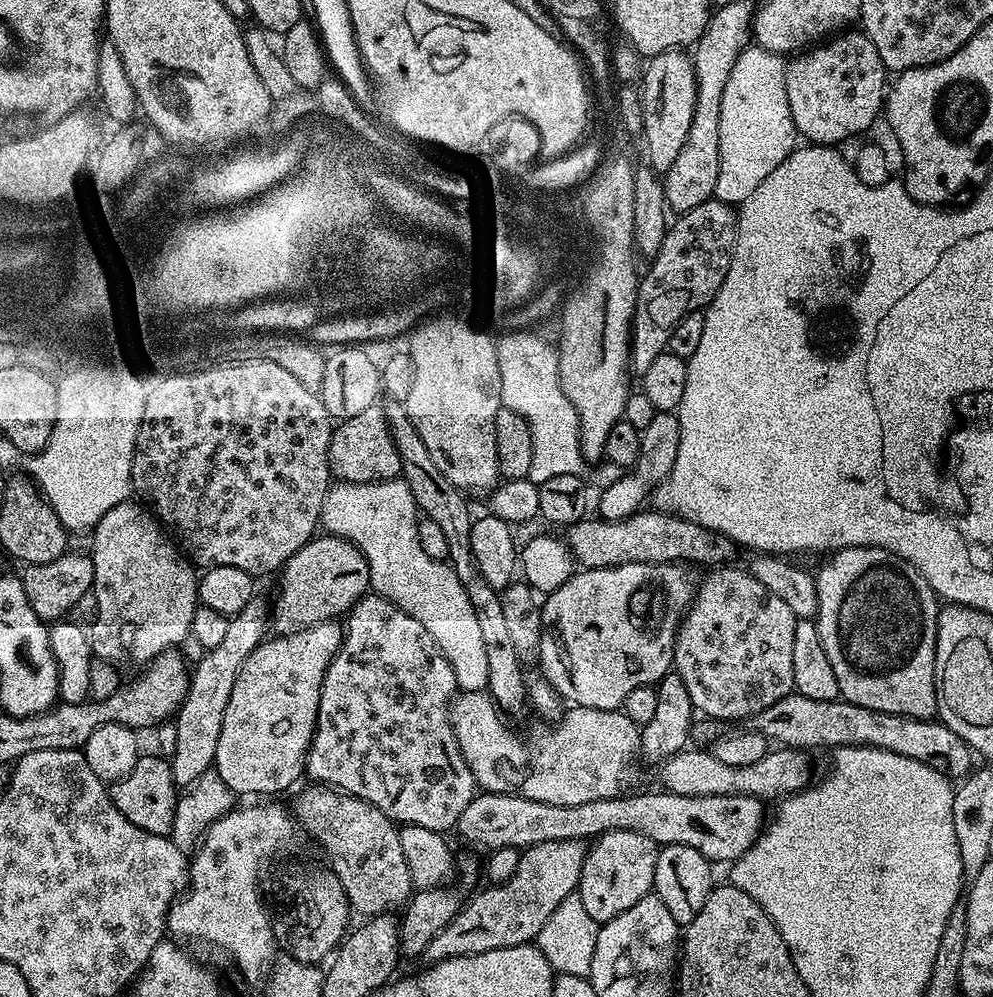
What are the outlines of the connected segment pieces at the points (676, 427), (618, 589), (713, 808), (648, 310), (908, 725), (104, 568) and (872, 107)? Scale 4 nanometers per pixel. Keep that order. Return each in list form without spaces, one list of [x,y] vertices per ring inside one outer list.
[[[658,414],[640,433],[640,449],[638,462],[630,470],[630,474],[621,475],[612,484],[603,485],[600,496],[599,519],[624,520],[645,507],[644,499],[665,479],[671,477],[674,462],[678,458],[678,442],[680,441],[680,417],[676,414]]]
[[[687,563],[623,564],[609,568],[586,568],[573,571],[562,585],[543,597],[540,613],[545,633],[556,632],[556,640],[545,635],[538,649],[539,675],[569,705],[594,710],[617,711],[630,690],[655,685],[673,667],[672,655],[676,633],[685,614],[696,599],[698,576]]]
[[[663,790],[644,792],[641,796],[628,795],[602,798],[577,806],[550,806],[521,796],[504,795],[501,792],[480,794],[473,797],[471,804],[466,806],[466,810],[459,816],[456,832],[468,845],[482,852],[489,852],[498,848],[523,850],[544,841],[588,840],[601,836],[604,832],[630,830],[650,838],[657,846],[665,844],[690,846],[690,850],[698,850],[698,854],[702,854],[710,862],[717,862],[716,860],[731,862],[744,854],[760,837],[766,823],[766,812],[764,816],[766,804],[757,796],[687,796]]]
[[[715,198],[702,202],[703,207],[694,206],[694,210],[677,215],[668,225],[672,235],[665,234],[662,246],[656,256],[651,257],[648,273],[643,273],[640,289],[636,291],[636,313],[632,319],[632,343],[630,345],[630,368],[633,373],[642,374],[650,370],[654,358],[668,347],[668,339],[677,322],[686,314],[699,312],[718,294],[726,274],[730,270],[728,245],[732,242],[732,216],[722,207],[723,201]]]
[[[793,694],[775,700],[766,710],[751,717],[751,727],[762,733],[770,742],[785,748],[881,748],[890,754],[902,754],[902,758],[914,758],[934,770],[944,773],[949,780],[960,782],[973,771],[974,749],[950,726],[941,724],[939,719],[919,720],[898,714],[886,714],[878,710],[866,710],[866,706],[854,706],[849,700],[837,698],[818,702]]]
[[[127,500],[108,510],[92,529],[91,536],[95,578],[92,599],[96,602],[96,618],[89,631],[93,655],[116,668],[141,667],[161,653],[182,645],[191,633],[193,614],[200,604],[199,577],[167,529],[141,503]]]
[[[844,30],[839,34],[833,35],[827,42],[817,43],[815,46],[809,47],[807,50],[801,51],[799,54],[793,55],[791,59],[787,61],[785,70],[785,86],[786,97],[789,102],[790,114],[793,118],[793,124],[796,127],[797,133],[801,137],[804,136],[809,145],[823,144],[825,146],[836,146],[841,142],[839,140],[848,140],[851,136],[856,136],[859,132],[864,132],[872,123],[876,120],[876,115],[881,115],[882,109],[886,104],[886,89],[890,84],[890,73],[887,68],[884,67],[882,58],[878,58],[878,50],[874,46],[874,42],[870,42],[870,38],[862,30]]]

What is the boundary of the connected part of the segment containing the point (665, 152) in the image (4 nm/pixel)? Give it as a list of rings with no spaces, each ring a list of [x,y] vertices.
[[[672,48],[651,57],[644,72],[644,89],[640,88],[640,107],[644,113],[644,134],[642,144],[648,151],[647,167],[657,174],[663,174],[674,166],[674,158],[682,154],[686,134],[690,134],[690,122],[694,122],[696,106],[696,71],[692,57],[687,51]]]

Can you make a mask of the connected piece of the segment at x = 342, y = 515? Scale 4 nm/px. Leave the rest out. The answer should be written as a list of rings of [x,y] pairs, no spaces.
[[[397,478],[386,480],[382,484],[333,483],[324,499],[320,519],[327,535],[340,536],[350,541],[365,556],[369,564],[371,591],[375,595],[386,597],[394,606],[410,614],[410,618],[422,622],[422,627],[430,633],[430,638],[438,642],[438,650],[442,650],[446,662],[450,662],[457,689],[460,692],[485,691],[488,687],[486,650],[482,646],[482,633],[474,615],[474,606],[470,606],[470,598],[466,598],[466,590],[462,590],[462,582],[458,582],[458,574],[454,574],[452,565],[430,558],[430,554],[422,550],[422,542],[418,542],[418,509],[407,482],[403,478]]]

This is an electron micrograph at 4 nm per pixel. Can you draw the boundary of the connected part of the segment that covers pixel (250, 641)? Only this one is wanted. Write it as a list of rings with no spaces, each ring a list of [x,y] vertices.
[[[254,594],[238,614],[228,617],[226,635],[222,646],[207,649],[191,669],[188,692],[174,717],[177,730],[175,749],[170,757],[172,777],[177,786],[191,786],[215,765],[218,750],[218,734],[222,734],[222,717],[230,702],[230,690],[234,690],[234,678],[242,670],[242,662],[259,646],[270,628],[270,604],[260,594]]]

